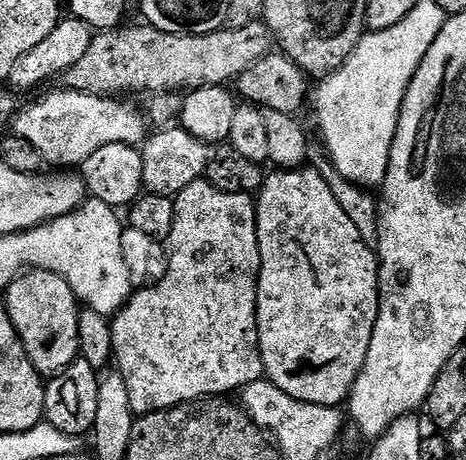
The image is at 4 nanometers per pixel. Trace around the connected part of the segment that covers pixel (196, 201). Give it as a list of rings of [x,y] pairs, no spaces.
[[[202,179],[183,187],[183,191],[179,191],[173,198],[173,206],[175,207],[175,221],[171,223],[171,235],[164,242],[167,254],[165,274],[153,285],[138,288],[111,321],[112,360],[115,362],[116,372],[123,375],[123,383],[127,383],[127,400],[134,415],[163,411],[181,405],[185,401],[200,401],[202,397],[233,395],[245,386],[265,377],[257,330],[257,280],[261,270],[261,256],[257,238],[257,207],[254,198],[247,193],[231,195],[227,191],[219,191],[219,187],[211,187],[209,181]]]

